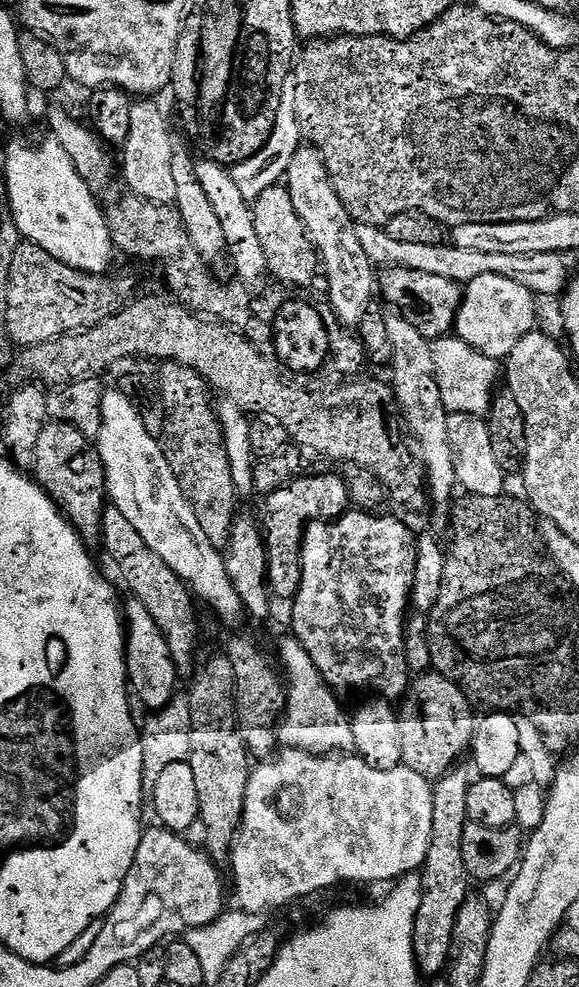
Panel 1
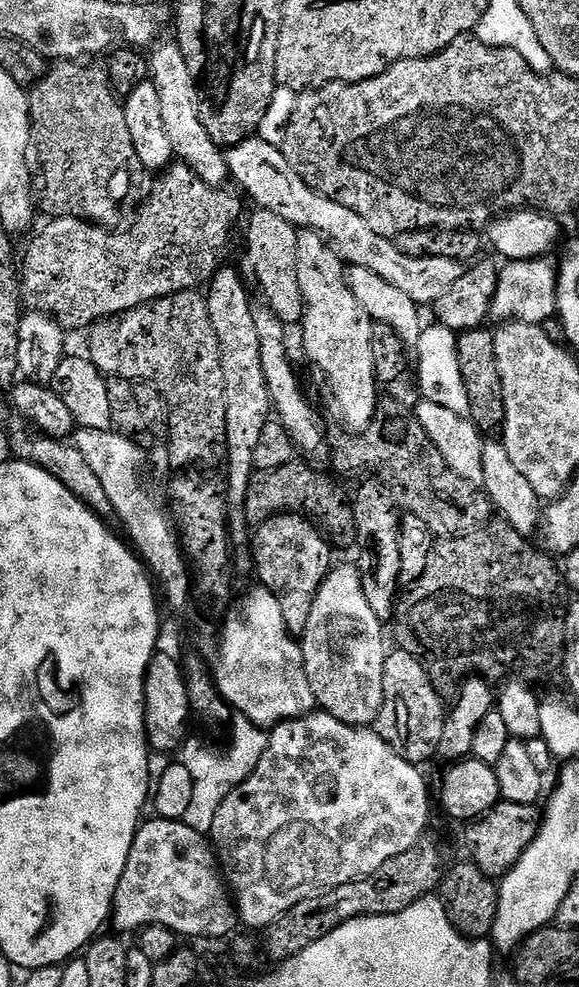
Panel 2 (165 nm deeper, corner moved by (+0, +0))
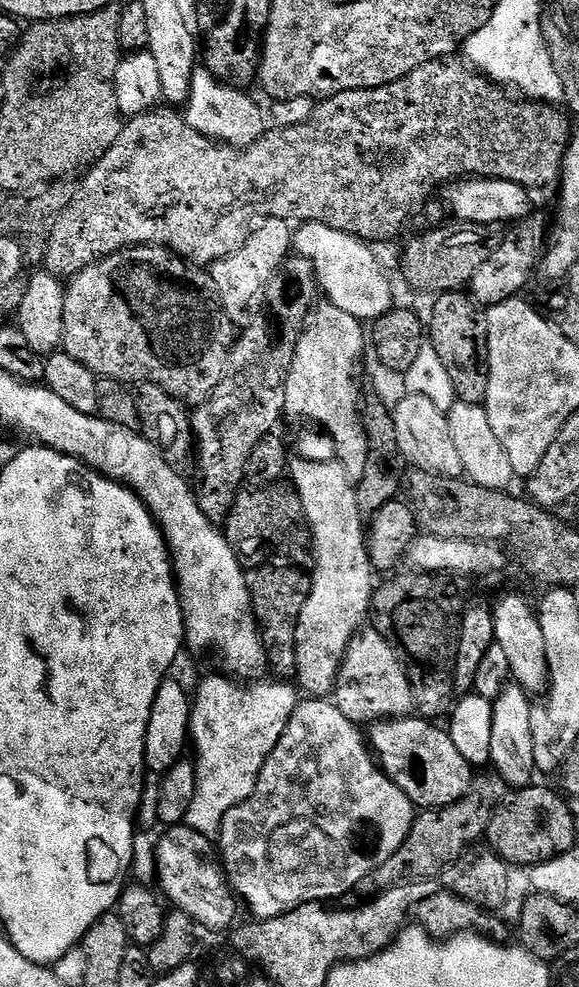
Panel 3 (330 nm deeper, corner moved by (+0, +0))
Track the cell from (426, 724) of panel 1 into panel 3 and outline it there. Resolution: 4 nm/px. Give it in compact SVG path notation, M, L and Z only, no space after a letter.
M361 629L351 640L347 654L341 660L340 674L334 689L336 708L351 724L357 726L370 726L383 718L408 718L413 715L412 678L410 680L402 668L395 645L379 629L373 629Z

